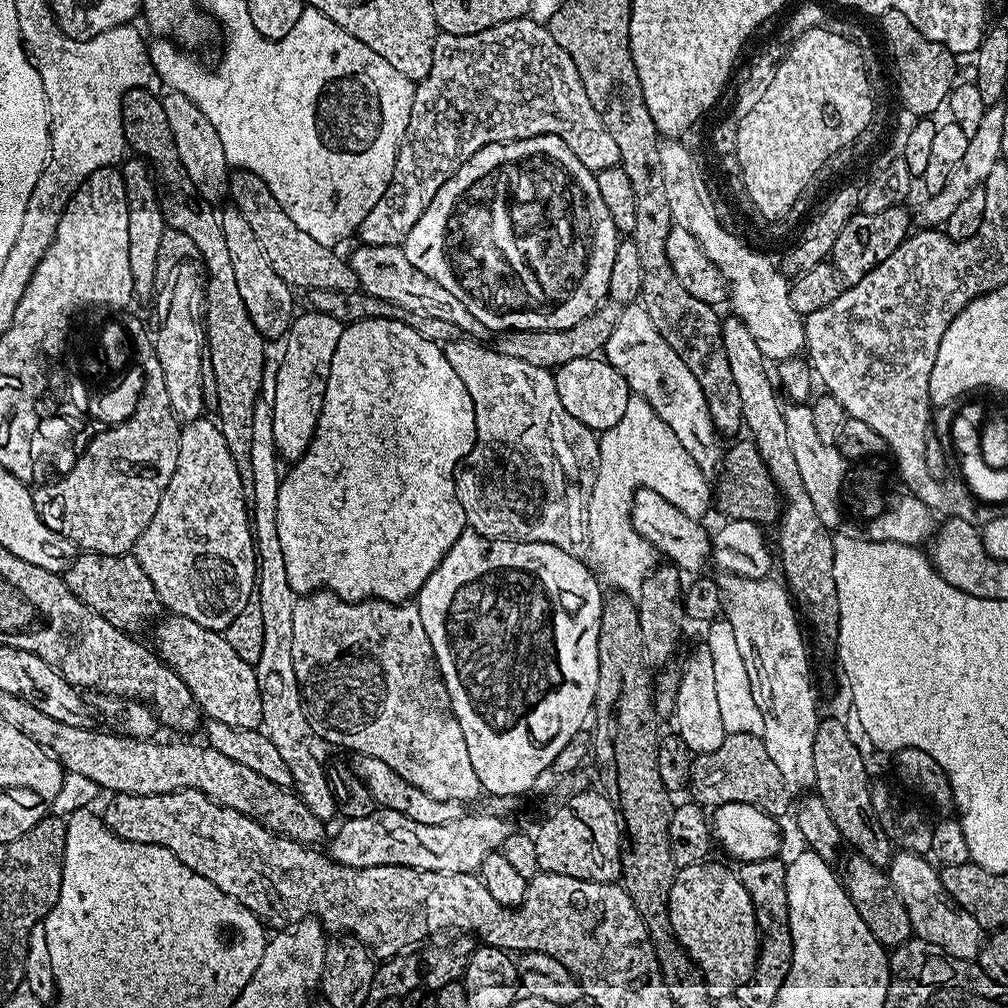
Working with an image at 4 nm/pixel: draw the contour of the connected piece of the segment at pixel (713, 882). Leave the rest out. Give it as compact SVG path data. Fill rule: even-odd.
M701 862L679 869L674 878L674 886L670 886L670 926L676 935L676 941L688 952L688 957L698 965L708 979L708 989L714 998L730 996L736 993L752 977L756 968L758 951L758 929L754 906L750 902L750 894L746 894L746 886L742 886L739 875L732 872L724 864Z

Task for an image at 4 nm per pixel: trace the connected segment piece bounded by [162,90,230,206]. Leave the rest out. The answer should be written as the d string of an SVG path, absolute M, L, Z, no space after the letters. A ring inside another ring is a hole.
M171 90L163 93L162 110L166 110L166 122L170 122L170 134L174 134L178 158L186 174L190 174L196 192L213 206L219 205L219 200L227 201L230 166L226 162L226 150L222 150L222 141L218 139L218 130L210 126L210 118L206 118L206 114L186 98L186 94Z

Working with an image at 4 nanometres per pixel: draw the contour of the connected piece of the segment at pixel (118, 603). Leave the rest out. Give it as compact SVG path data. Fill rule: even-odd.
M81 551L70 567L70 587L72 593L87 608L106 618L110 626L118 626L118 630L129 634L140 634L140 631L148 623L151 625L162 612L160 599L154 590L154 582L146 578L146 570L142 570L142 566L132 554L111 556Z

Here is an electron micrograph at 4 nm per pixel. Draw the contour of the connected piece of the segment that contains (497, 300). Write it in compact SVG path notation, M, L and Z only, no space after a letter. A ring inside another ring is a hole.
M535 136L525 140L510 140L507 144L488 144L478 149L474 156L438 190L425 213L418 222L414 223L414 228L410 230L402 247L406 258L410 258L413 266L418 266L418 270L422 270L426 278L432 278L443 289L450 290L472 315L482 322L488 332L560 331L582 321L602 303L607 294L607 288L610 286L610 270L614 270L614 250L617 243L618 233L614 226L614 218L610 218L610 210L606 210L606 202L602 202L602 193L598 191L596 173L582 166L582 162L578 162L578 158L572 153L570 146L562 142L562 138ZM484 200L509 200L512 204L504 204L497 212L491 212L488 208L480 208ZM486 250L492 254L493 266L485 264Z

